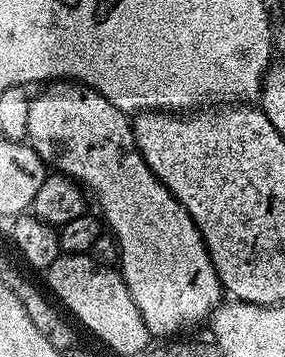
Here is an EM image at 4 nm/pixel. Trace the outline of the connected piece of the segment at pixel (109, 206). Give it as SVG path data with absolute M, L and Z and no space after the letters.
M57 80L42 90L45 91L38 98L36 95L29 104L27 141L44 160L46 167L73 179L88 191L92 201L93 198L97 201L96 209L117 243L121 278L127 284L127 292L131 292L131 300L135 300L135 308L139 308L139 316L143 316L143 324L150 335L177 336L180 330L189 330L204 318L206 321L223 301L221 281L211 264L203 236L191 220L187 208L179 204L175 195L157 179L155 172L151 172L143 160L135 144L130 115L80 82Z

